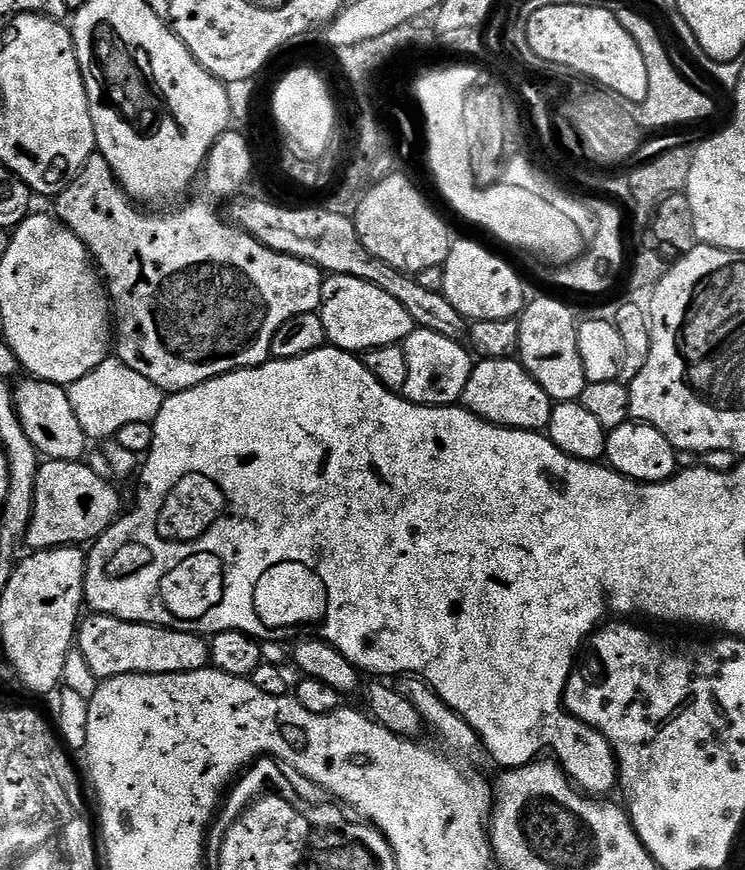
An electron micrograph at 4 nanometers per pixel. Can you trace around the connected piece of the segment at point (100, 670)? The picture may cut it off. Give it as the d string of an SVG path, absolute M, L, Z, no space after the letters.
M88 614L79 621L78 649L99 681L126 674L182 674L202 670L210 664L208 646L209 641L197 632L135 624L116 616Z

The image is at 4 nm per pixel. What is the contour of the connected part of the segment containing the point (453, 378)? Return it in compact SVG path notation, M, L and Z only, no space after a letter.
M416 328L402 341L402 347L406 354L406 386L403 395L413 404L442 408L455 405L463 397L466 382L470 382L474 356L461 341L434 334L425 328Z

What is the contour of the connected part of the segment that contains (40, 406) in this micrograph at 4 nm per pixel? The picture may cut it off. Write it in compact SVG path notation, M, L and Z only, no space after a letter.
M24 378L20 382L14 388L16 413L26 430L26 438L34 442L37 452L50 460L83 461L86 437L78 423L79 418L74 414L74 406L70 406L67 387L35 378Z

